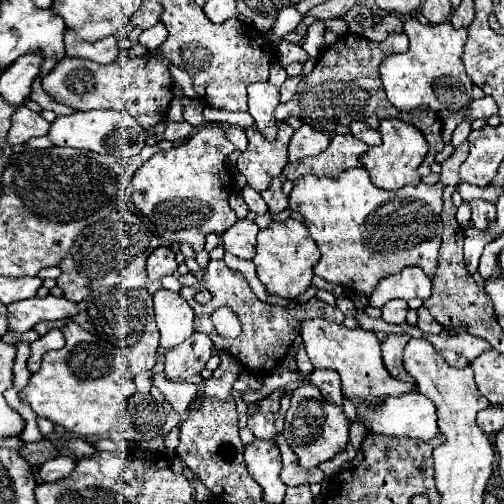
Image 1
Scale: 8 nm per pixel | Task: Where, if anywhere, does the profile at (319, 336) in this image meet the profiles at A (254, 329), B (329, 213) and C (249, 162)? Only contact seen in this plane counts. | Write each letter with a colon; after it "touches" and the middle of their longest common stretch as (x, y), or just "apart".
A: touches (316, 318)
B: apart
C: apart

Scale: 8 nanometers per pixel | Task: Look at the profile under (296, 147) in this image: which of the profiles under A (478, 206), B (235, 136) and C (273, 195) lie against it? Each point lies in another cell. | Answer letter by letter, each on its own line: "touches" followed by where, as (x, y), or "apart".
A: apart
B: apart
C: apart

